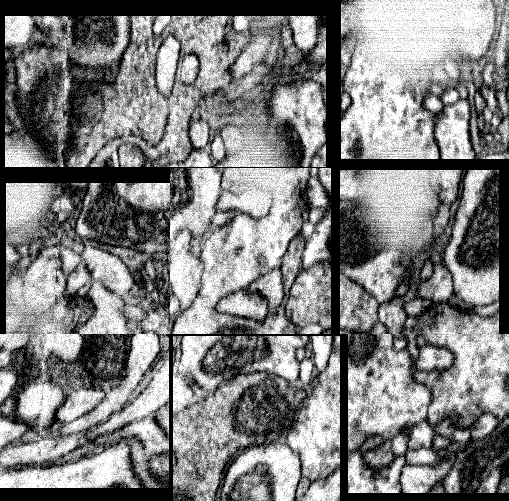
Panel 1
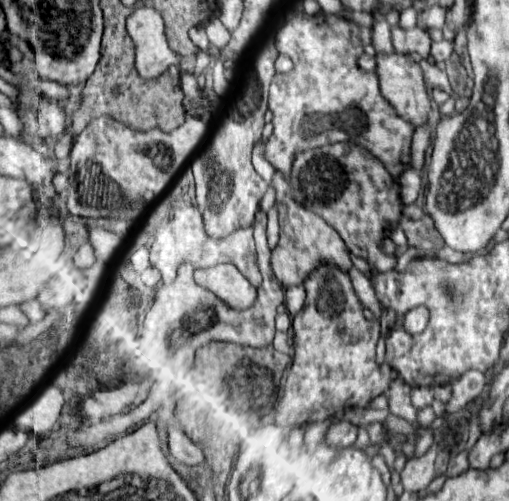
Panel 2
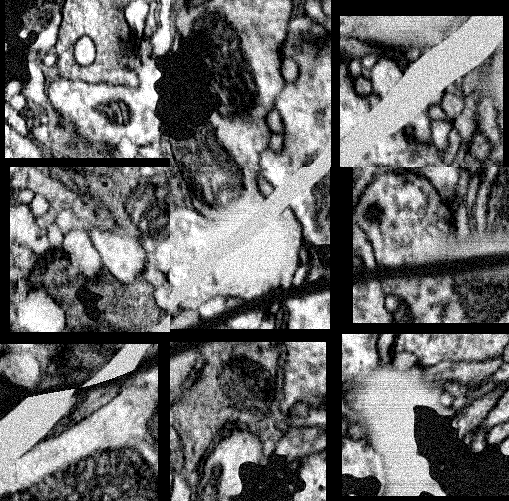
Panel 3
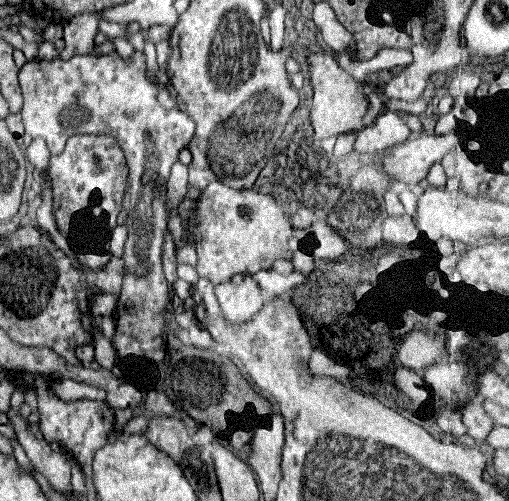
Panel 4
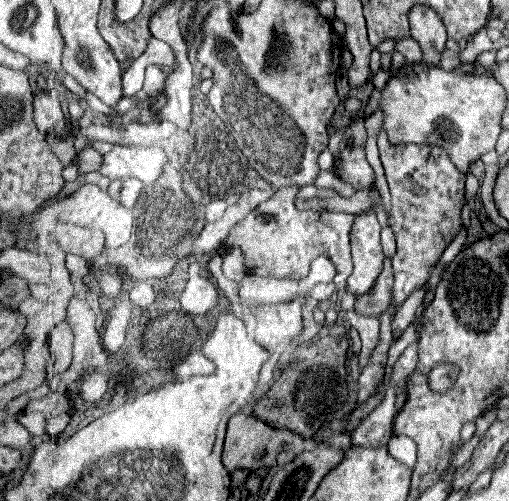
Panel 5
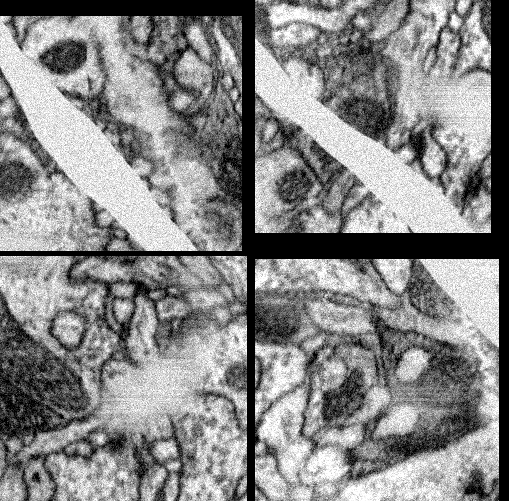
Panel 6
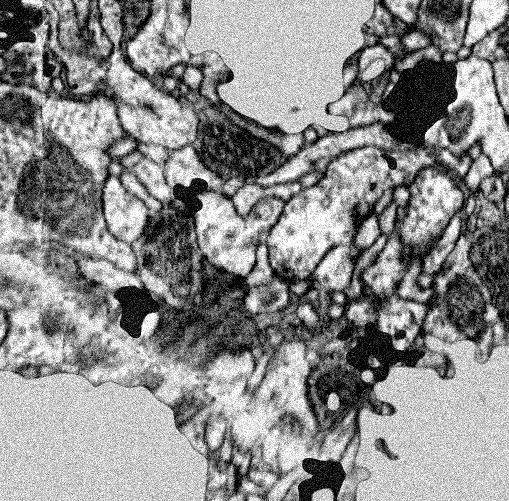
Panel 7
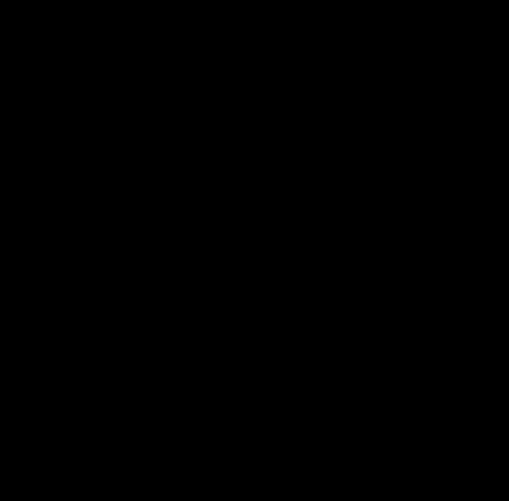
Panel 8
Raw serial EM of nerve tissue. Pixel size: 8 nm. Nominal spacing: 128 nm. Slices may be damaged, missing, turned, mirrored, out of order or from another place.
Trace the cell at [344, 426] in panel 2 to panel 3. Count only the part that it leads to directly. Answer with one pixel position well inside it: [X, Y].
[301, 442]

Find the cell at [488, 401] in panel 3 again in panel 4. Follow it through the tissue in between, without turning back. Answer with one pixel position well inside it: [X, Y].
[53, 465]

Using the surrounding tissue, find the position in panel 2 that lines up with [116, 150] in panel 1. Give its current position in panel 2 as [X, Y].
[95, 131]

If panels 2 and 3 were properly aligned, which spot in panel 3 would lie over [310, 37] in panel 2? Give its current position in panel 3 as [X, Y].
[313, 46]

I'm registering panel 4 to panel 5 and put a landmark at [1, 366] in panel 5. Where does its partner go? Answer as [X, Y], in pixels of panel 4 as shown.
[501, 370]

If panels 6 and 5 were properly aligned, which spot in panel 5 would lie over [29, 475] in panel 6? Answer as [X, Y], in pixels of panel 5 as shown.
[240, 233]

